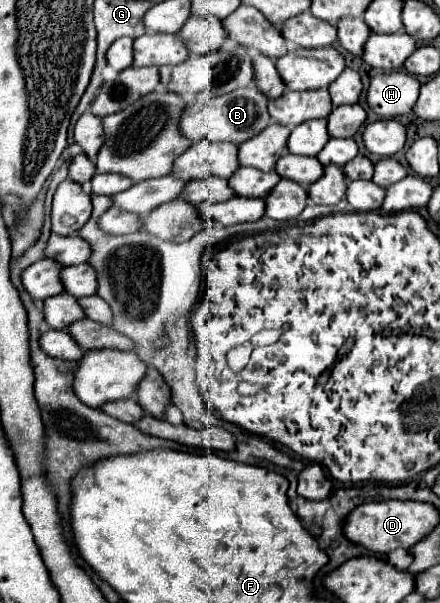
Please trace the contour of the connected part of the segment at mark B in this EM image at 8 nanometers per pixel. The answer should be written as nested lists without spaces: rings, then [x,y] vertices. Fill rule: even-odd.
[[[246,86],[246,88],[238,88],[224,96],[216,96],[212,100],[208,100],[206,104],[202,104],[202,102],[188,104],[182,114],[182,120],[180,120],[180,132],[186,138],[190,138],[192,142],[208,138],[212,142],[228,140],[228,142],[242,144],[242,142],[250,140],[252,136],[260,134],[268,124],[270,124],[268,98],[262,98],[262,94],[258,94],[258,90],[254,90],[254,86]]]

